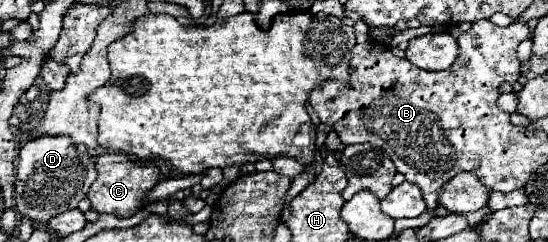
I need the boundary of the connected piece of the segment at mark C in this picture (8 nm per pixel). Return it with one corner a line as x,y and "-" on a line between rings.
101,153
93,157
97,179
91,185
87,199
91,201
91,209
97,213
111,213
117,217
131,217
141,209
141,199
147,195
147,191
153,189
153,185
159,179
159,167
153,163
139,165
125,153

